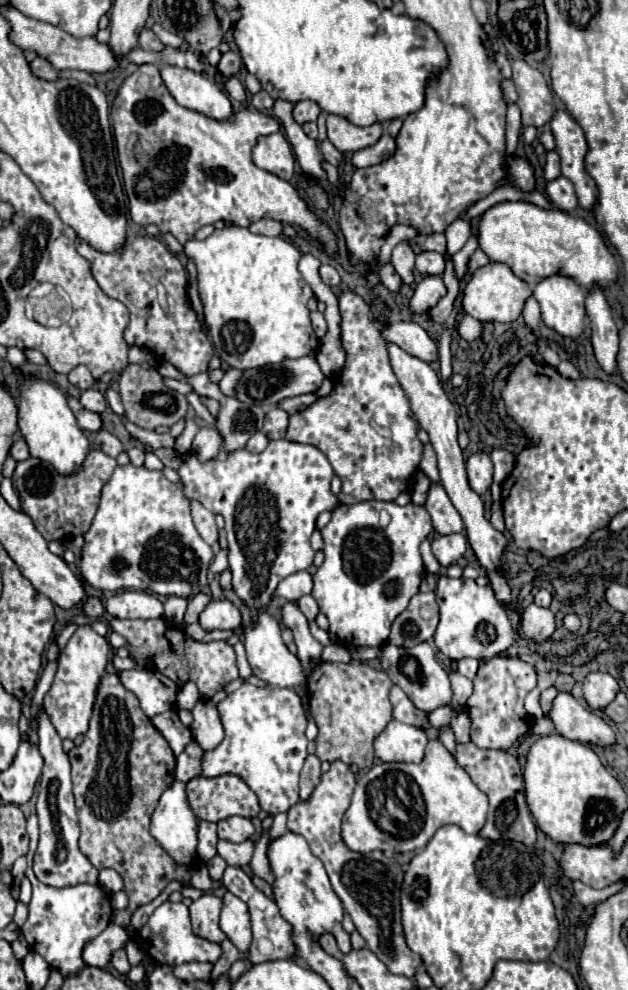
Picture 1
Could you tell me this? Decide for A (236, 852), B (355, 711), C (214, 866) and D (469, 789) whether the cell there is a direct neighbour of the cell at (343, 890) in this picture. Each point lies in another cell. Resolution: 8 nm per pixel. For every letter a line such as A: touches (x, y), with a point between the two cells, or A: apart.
A: apart
B: touches (341, 761)
C: apart
D: touches (340, 829)

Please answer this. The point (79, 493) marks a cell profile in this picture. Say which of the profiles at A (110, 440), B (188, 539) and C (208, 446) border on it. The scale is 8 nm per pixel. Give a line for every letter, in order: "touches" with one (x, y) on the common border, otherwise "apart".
A: touches (105, 452)
B: touches (99, 500)
C: apart

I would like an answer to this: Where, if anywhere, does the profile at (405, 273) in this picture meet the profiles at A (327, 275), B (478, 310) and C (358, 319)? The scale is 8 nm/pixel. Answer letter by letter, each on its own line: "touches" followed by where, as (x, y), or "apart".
A: apart
B: apart
C: apart

